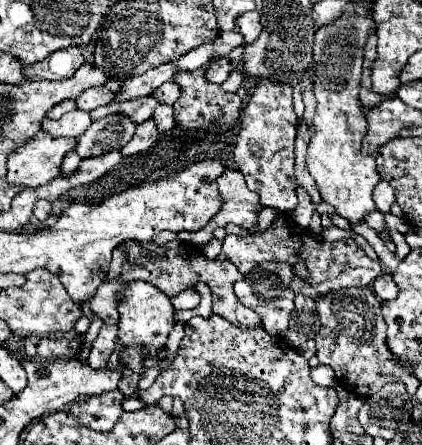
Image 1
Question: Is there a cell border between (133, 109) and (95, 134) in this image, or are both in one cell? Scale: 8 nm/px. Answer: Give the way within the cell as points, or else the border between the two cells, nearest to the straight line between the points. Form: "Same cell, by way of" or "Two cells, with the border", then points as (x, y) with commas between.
Two cells, with the border (94, 121), (100, 120), (101, 118), (108, 116), (109, 114), (121, 113), (130, 116), (131, 120), (133, 120), (133, 122), (137, 123), (138, 125)

